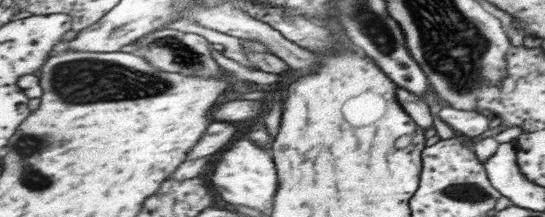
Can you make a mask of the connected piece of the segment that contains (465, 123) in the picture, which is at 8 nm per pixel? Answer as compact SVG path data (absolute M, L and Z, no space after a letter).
M452 106L445 107L438 115L462 135L470 138L478 137L490 129L490 119L476 111L462 111Z

